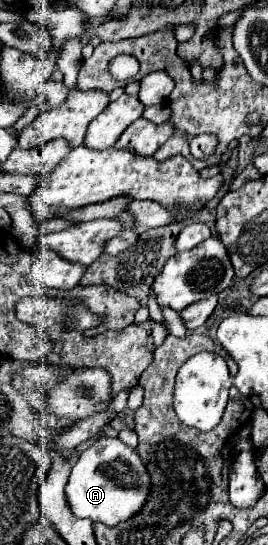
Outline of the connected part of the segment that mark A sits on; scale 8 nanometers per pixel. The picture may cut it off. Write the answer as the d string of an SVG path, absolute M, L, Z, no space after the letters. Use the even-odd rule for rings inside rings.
M118 437L96 439L76 459L66 485L66 499L76 517L84 517L94 523L114 527L116 523L130 519L140 511L144 499L148 499L148 473L144 471L138 451L124 445Z

